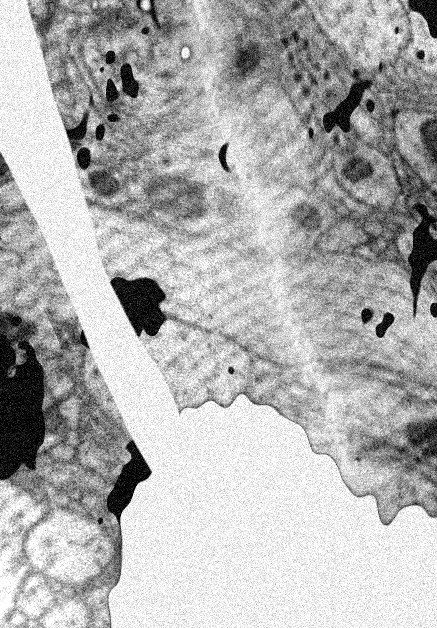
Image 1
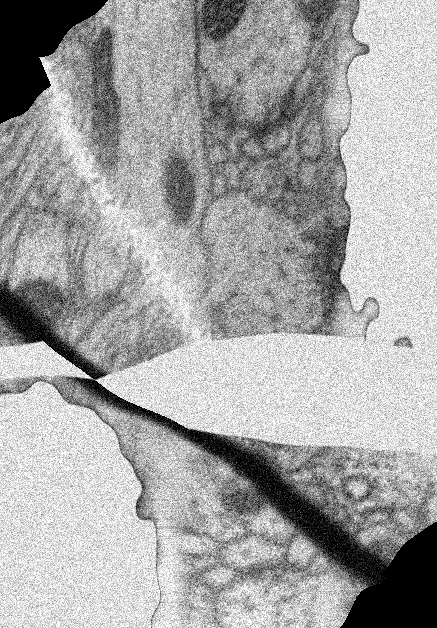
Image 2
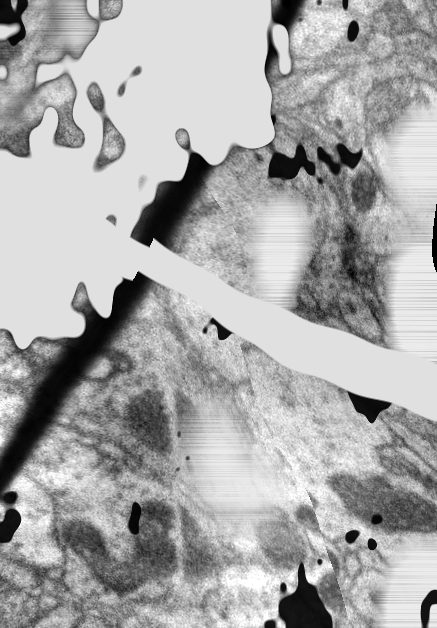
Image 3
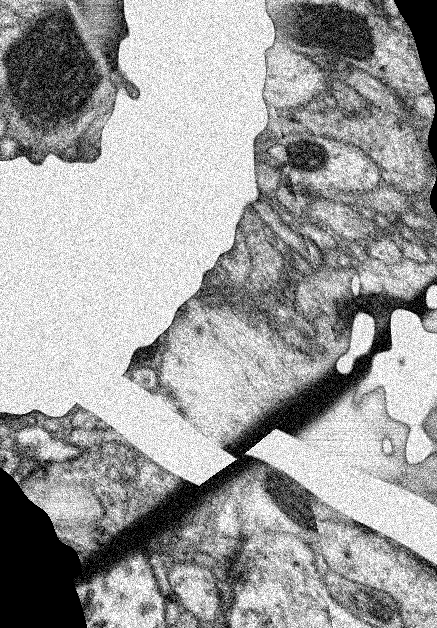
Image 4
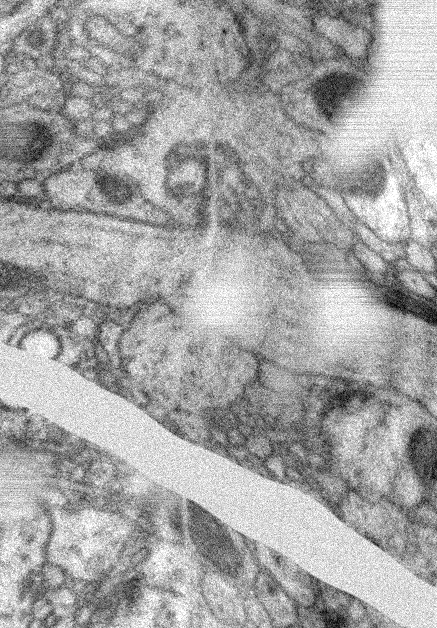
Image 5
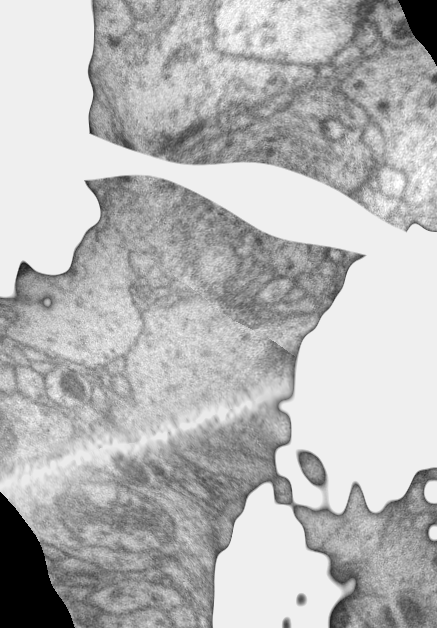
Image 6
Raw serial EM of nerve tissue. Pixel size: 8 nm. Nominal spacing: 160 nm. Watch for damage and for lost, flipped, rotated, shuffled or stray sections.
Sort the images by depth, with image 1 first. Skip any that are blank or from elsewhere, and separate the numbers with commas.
1, 5, 2, 4, 6, 3

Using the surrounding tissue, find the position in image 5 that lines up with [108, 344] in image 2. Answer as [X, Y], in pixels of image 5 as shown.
[276, 189]

